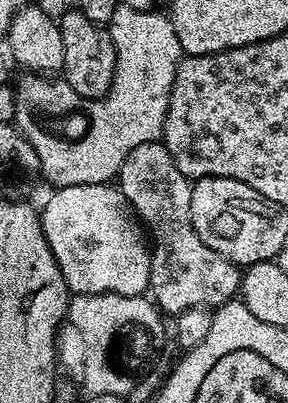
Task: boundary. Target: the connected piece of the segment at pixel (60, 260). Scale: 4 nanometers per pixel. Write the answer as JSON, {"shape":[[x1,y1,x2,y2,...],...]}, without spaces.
{"shape":[[109,183,61,186,51,192,40,226,69,291,73,295,143,295,148,290,151,249,124,194]]}

